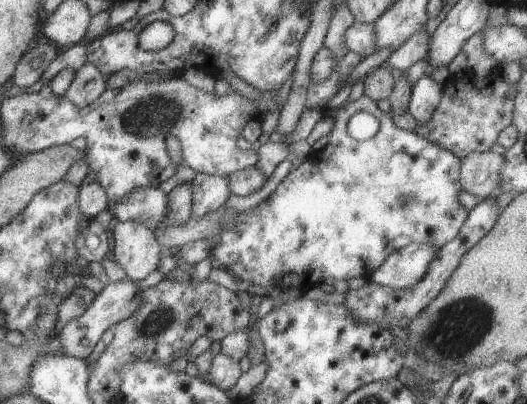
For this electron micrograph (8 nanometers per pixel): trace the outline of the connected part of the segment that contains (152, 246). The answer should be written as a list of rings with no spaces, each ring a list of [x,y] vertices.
[[[135,220],[118,221],[113,226],[113,259],[129,280],[143,280],[157,269],[161,252],[153,230]]]

